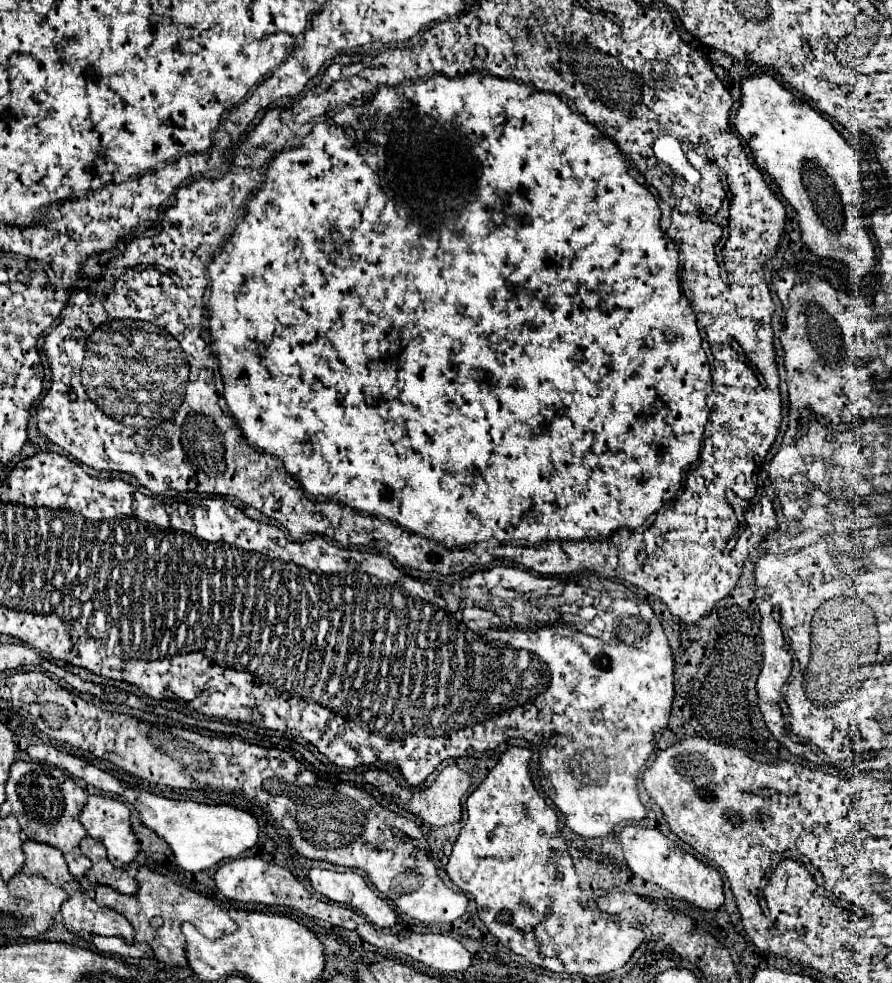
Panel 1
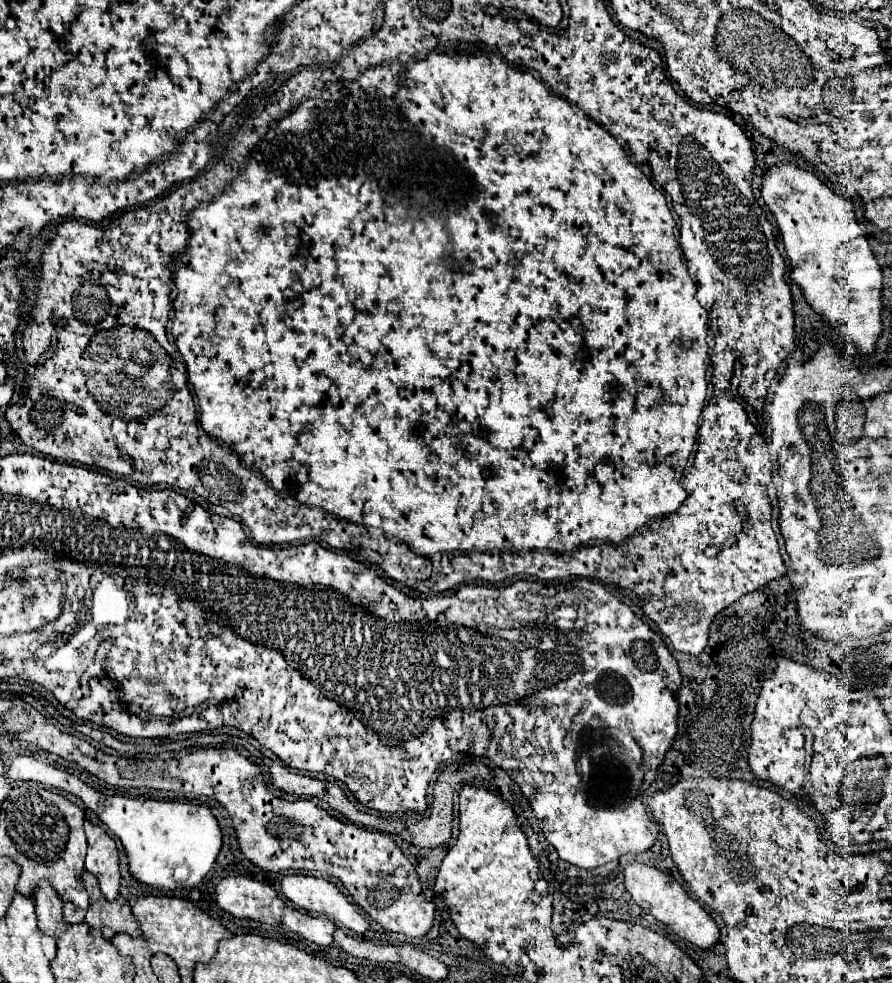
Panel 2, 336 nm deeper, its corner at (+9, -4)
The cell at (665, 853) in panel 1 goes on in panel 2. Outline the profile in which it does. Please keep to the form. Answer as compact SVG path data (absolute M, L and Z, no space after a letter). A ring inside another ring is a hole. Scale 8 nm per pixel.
M641 862L629 864L623 874L625 874L625 888L631 894L633 902L647 914L651 912L651 916L655 920L669 926L683 940L687 940L703 950L711 950L719 942L719 926L715 924L715 920L695 900L691 900L687 896L687 892L675 882L673 876L669 876L661 870L655 870L653 866L645 866Z

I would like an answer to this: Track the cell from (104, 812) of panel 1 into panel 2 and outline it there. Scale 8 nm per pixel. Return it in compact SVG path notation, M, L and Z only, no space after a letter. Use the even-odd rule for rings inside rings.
M85 822L87 832L87 858L85 858L85 870L97 876L99 888L107 902L113 902L119 896L119 850L115 846L115 840L101 828L91 822Z

